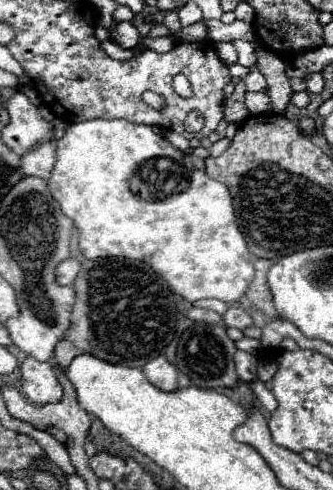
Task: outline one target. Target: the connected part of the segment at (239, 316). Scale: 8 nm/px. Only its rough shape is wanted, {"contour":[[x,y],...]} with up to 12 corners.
{"contour":[[230,307],[222,323],[226,327],[252,327],[252,317]]}

